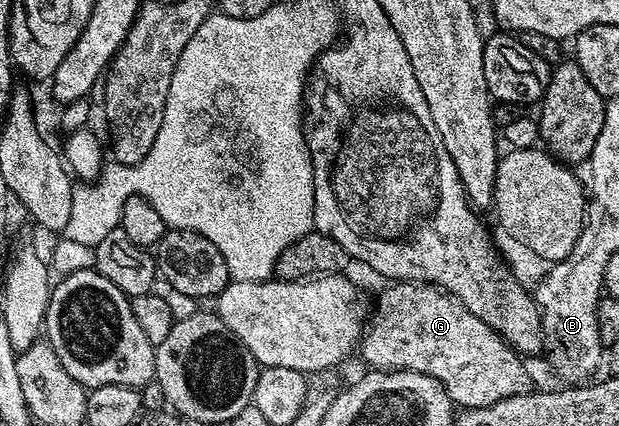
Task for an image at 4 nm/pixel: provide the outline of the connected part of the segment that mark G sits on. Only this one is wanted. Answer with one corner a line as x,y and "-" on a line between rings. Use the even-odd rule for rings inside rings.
391,282
386,285
388,288
379,296
379,301
374,301
373,311
369,316
369,323
366,325
361,341
361,352
363,348
363,360
368,365
368,369
377,372
416,372
417,374
429,374
429,378
433,378
437,382
441,382
441,386
449,394
451,403
460,409
484,408
485,406
493,406
493,402
501,402
510,396
520,396
532,387
531,376
527,373
527,368
523,365
524,357
516,352
503,337
498,336
492,328
485,322
481,322
481,318
477,318
477,314
469,314
469,310
465,310
465,306
456,296
449,295
448,292
442,292
440,288
435,288
431,284
413,284
410,282

